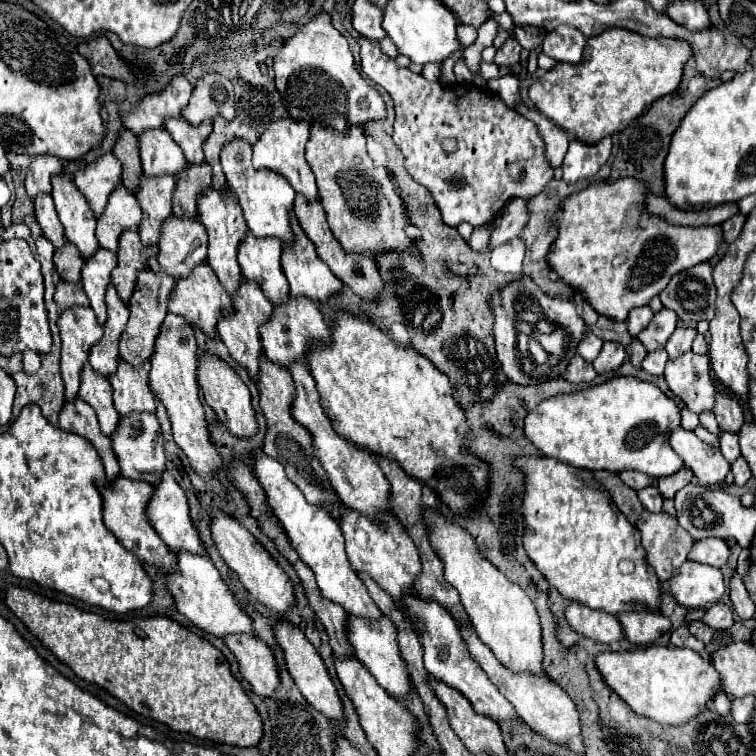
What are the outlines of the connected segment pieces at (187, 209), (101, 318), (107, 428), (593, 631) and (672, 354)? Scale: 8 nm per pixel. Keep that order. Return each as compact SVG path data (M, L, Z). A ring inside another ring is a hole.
M201 163L201 167L189 167L185 179L175 179L173 191L173 211L177 215L197 215L197 195L211 185L211 165Z
M97 247L97 251L89 259L83 259L81 285L89 297L89 305L93 307L99 325L103 325L107 317L105 287L111 281L111 271L115 265L117 265L115 253L105 251L103 247Z
M85 363L85 371L81 375L79 395L85 403L89 403L95 409L101 431L105 435L111 435L119 423L119 415L113 407L113 391L109 381L103 379L103 375L97 375L97 371L89 367L89 363Z
M571 603L565 609L565 619L577 633L601 643L613 643L623 637L623 629L615 615L605 615L605 611L585 607L583 603Z
M677 327L665 345L669 359L675 359L675 357L691 351L691 343L693 343L695 335L697 335L697 331L693 327Z

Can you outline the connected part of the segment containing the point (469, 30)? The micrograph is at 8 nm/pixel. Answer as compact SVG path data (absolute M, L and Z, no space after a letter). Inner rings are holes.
M457 23L457 41L459 41L463 47L469 47L475 39L477 39L477 29L475 29L475 27Z

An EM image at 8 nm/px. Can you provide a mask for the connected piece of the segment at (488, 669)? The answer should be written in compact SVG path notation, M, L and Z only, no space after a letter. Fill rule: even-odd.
M457 621L457 625L459 625L459 631L461 631L461 639L465 641L471 657L481 665L481 669L487 673L487 677L499 687L499 691L515 707L517 715L533 731L541 733L543 737L547 737L553 743L563 743L563 745L569 745L571 737L579 737L581 735L579 713L575 709L575 703L559 687L559 683L555 683L549 675L517 675L515 671L509 671L505 665L501 665L501 661L493 655L493 651L489 651L489 647L485 647L485 643L477 637L473 627L463 627L461 621Z

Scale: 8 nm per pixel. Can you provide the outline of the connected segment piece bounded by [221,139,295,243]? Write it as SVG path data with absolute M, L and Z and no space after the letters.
M233 139L223 145L221 165L223 165L223 173L227 177L227 183L231 185L233 193L237 195L239 205L243 209L243 217L245 217L247 227L251 229L253 235L277 237L281 243L291 241L293 233L289 227L289 211L293 211L295 191L287 183L285 177L281 177L273 171L255 169L251 163L251 153L253 153L253 145L247 139Z

